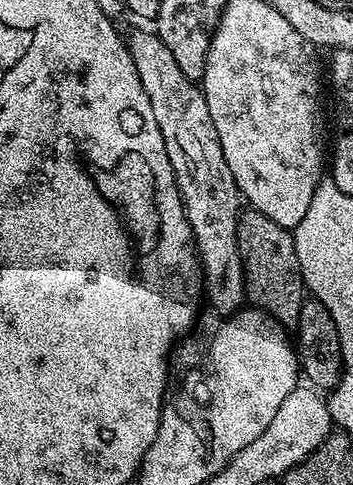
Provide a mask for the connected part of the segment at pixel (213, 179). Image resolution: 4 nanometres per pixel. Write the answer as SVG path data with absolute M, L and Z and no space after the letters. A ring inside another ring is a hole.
M154 31L133 33L127 40L127 48L131 52L133 66L137 66L141 86L145 86L145 94L149 94L149 102L153 106L153 118L157 118L157 126L161 126L161 138L165 138L165 154L169 154L169 166L173 166L173 174L177 178L177 186L183 199L183 209L195 239L195 251L201 269L201 284L205 289L206 299L208 296L212 306L217 311L223 312L222 314L234 314L245 304L243 263L237 246L241 197L237 182L229 170L229 162L225 162L225 150L221 150L221 142L217 138L217 129L213 126L213 117L209 114L209 106L203 97L202 87L196 81L185 78L181 66L177 66L173 54Z

